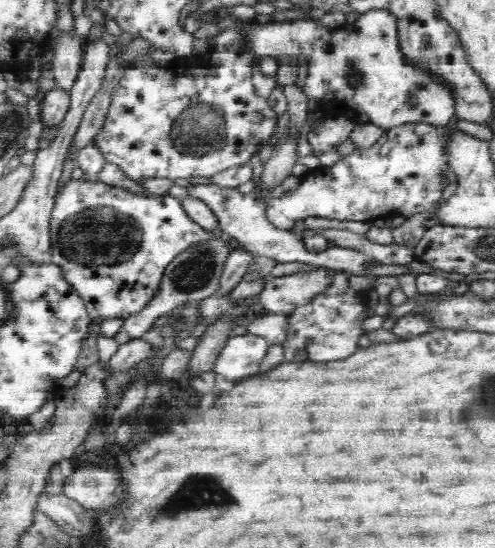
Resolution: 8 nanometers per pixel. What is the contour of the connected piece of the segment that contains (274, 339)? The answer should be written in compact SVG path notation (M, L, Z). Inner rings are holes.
M267 312L250 322L250 334L265 338L270 345L282 345L289 328L290 314Z

